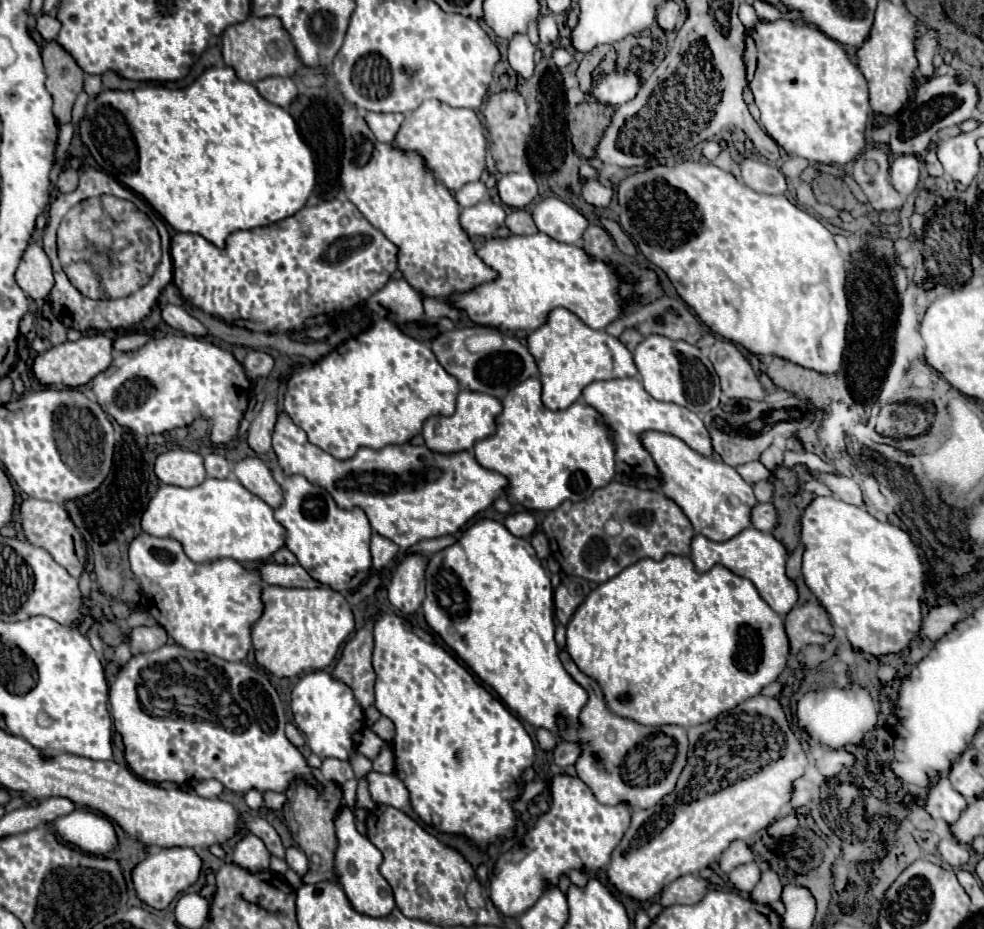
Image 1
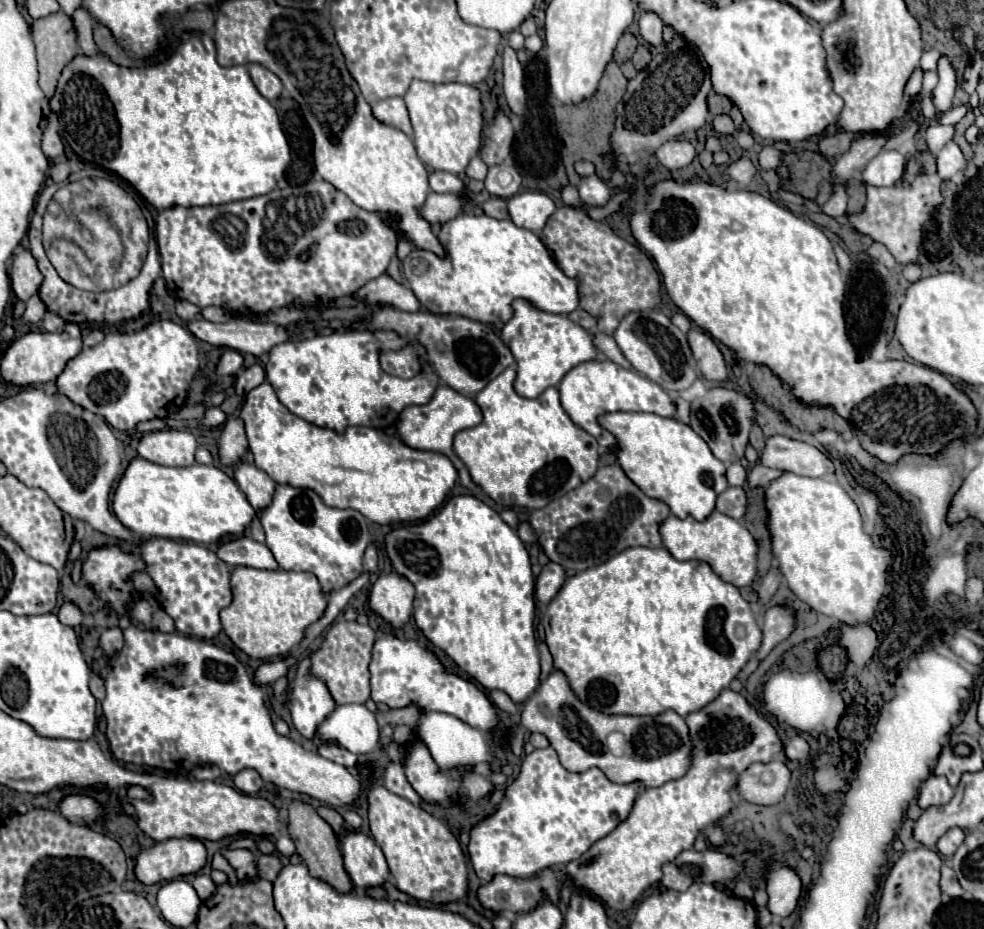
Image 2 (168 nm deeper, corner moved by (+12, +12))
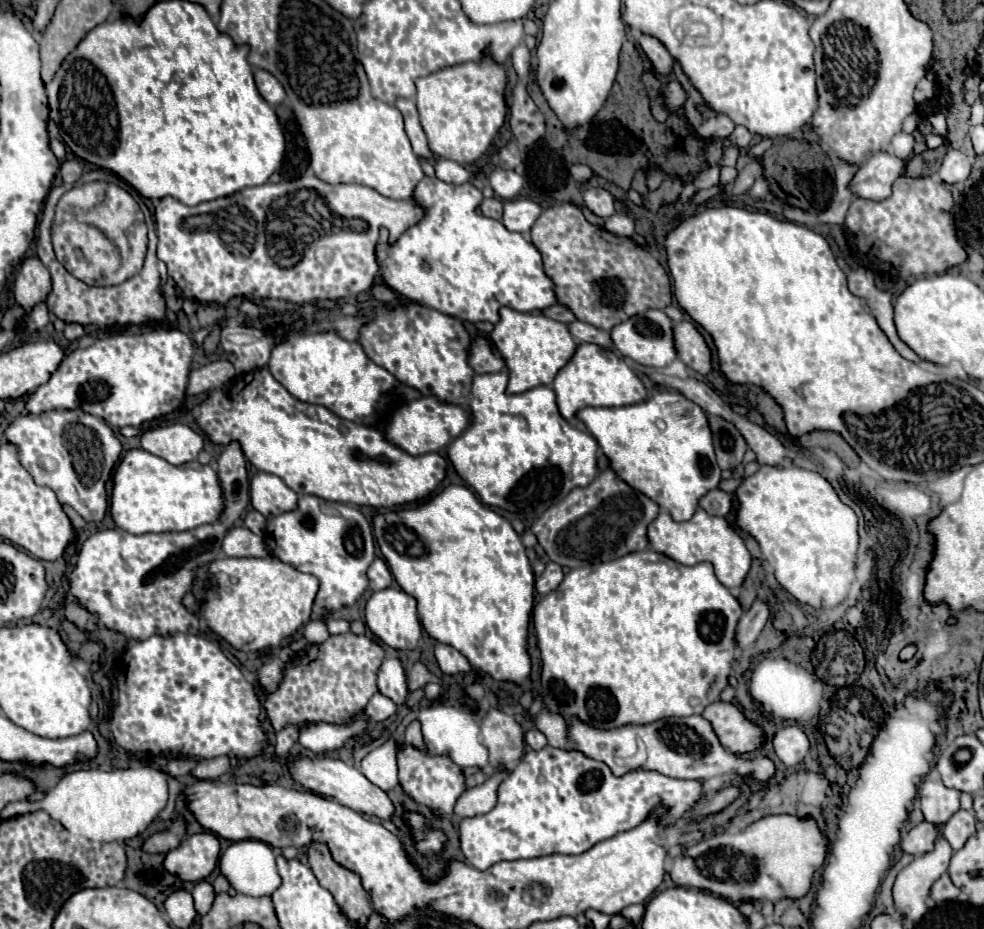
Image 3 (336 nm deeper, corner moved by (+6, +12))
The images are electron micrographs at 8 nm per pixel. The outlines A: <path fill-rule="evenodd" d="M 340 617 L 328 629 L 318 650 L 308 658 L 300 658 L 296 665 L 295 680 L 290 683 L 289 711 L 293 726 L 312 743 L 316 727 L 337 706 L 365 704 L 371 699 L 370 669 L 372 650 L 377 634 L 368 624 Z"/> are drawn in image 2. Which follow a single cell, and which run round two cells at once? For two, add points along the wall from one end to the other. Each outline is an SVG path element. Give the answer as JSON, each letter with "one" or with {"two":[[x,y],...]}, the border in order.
{"A":{"two":[[308,658],[310,673],[325,685],[336,706]]}}

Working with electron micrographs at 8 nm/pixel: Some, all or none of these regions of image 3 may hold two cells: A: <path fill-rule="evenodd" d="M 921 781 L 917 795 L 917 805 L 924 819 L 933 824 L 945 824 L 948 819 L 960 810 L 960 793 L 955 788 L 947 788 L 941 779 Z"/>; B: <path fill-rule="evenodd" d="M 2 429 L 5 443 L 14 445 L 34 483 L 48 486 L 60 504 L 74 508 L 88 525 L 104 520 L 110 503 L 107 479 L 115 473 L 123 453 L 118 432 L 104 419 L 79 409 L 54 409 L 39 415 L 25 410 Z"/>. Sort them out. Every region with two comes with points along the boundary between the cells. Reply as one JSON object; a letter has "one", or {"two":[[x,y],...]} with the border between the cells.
{"A":"one","B":"one"}

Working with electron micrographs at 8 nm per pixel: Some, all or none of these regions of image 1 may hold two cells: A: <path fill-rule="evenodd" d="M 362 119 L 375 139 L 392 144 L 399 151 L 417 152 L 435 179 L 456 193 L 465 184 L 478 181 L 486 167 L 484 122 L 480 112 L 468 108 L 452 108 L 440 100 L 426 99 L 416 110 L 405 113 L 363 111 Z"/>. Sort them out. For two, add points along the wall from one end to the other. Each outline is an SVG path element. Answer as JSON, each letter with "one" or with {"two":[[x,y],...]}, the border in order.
{"A":{"two":[[405,115],[398,129],[391,143]]}}

